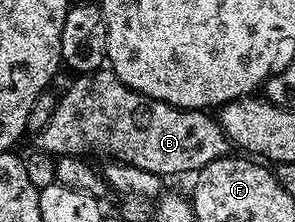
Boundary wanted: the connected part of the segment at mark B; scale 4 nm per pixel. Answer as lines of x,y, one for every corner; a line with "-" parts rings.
109,70
92,74
81,74
75,82
58,97
53,117
45,128
32,137
32,147
50,156
81,156
89,149
107,154
118,163
137,166
164,178
191,171
198,173
209,162
228,155
229,141
214,115
203,110
180,109
160,100
149,99
120,82
119,77

